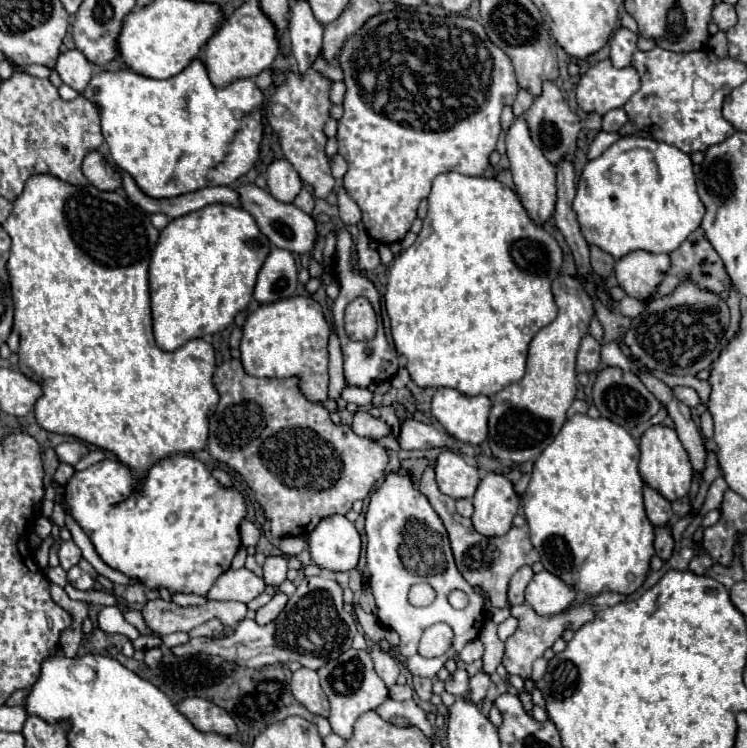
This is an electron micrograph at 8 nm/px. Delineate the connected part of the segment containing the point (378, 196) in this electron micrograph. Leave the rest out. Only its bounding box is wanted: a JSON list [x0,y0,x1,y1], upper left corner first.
[337,9,519,243]

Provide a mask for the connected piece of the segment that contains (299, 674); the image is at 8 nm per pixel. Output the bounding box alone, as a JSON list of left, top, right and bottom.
[291,667,329,715]

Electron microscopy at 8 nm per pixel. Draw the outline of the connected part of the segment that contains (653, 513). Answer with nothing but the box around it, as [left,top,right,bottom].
[643,485,673,525]

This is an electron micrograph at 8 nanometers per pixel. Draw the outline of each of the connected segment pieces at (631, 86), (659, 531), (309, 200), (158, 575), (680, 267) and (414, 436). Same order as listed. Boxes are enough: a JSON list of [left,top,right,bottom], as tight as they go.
[[575,59,639,115],[655,527,675,561],[293,189,315,213],[65,455,247,595],[659,229,729,297],[397,419,453,449]]

